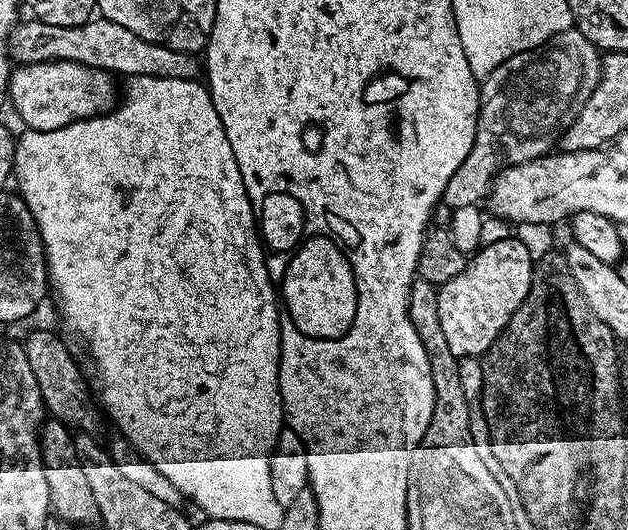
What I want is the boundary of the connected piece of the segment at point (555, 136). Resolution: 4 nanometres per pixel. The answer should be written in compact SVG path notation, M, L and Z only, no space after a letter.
M570 29L559 33L536 51L524 51L499 65L480 84L481 108L477 114L477 132L471 145L471 153L455 169L443 201L450 209L463 205L478 205L488 196L494 179L501 171L532 159L548 155L561 142L561 134L575 121L591 93L599 85L603 70L603 55L583 33Z

